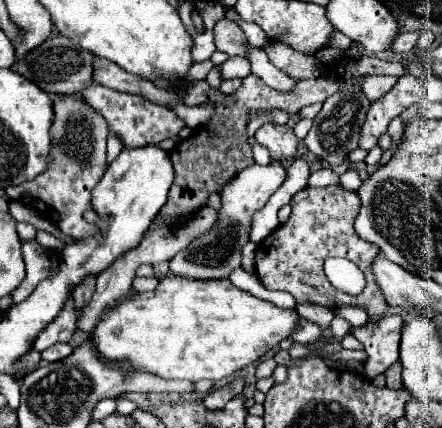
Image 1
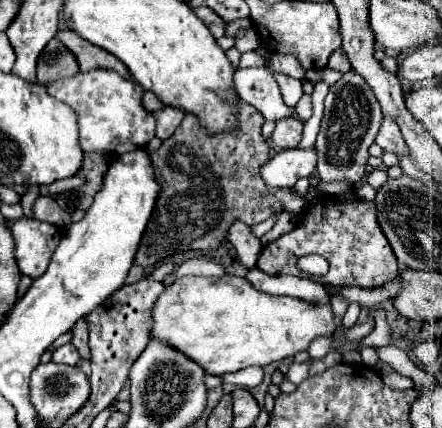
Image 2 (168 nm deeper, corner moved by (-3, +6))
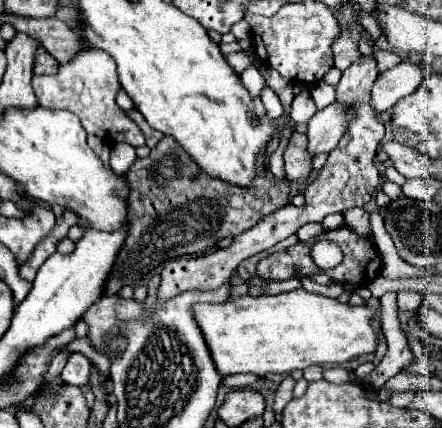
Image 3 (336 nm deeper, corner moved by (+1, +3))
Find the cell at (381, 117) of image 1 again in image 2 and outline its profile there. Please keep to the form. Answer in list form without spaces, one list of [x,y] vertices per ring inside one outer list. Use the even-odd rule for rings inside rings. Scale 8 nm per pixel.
[[[383,116],[383,122],[381,122],[381,128],[379,128],[379,134],[377,134],[377,140],[375,140],[383,150],[389,150],[389,152],[401,152],[401,154],[407,154],[407,148],[403,146],[403,136],[399,132],[399,126],[393,118],[389,116]]]

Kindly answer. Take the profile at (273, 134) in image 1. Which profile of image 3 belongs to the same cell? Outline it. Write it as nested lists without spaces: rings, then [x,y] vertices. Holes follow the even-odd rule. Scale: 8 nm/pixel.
[[[293,133],[289,145],[285,149],[285,173],[293,183],[307,183],[313,167],[311,153],[307,151],[307,137],[301,133]]]

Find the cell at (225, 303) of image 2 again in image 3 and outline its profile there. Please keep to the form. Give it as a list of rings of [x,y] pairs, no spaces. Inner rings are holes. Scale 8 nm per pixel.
[[[295,289],[279,295],[239,297],[237,301],[229,299],[225,303],[197,303],[193,311],[221,375],[251,373],[257,377],[265,377],[269,373],[289,375],[291,371],[305,369],[309,365],[343,365],[363,355],[375,353],[379,343],[379,329],[373,323],[375,309],[371,309],[367,303],[339,303],[339,299],[309,293],[305,289]]]

